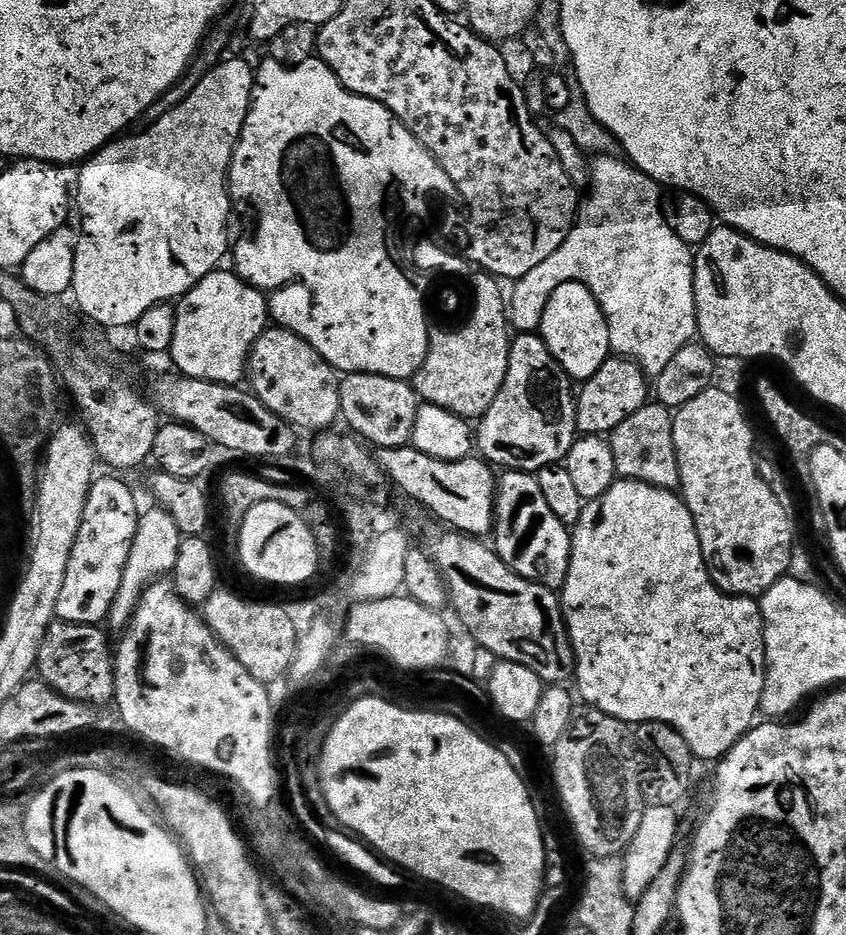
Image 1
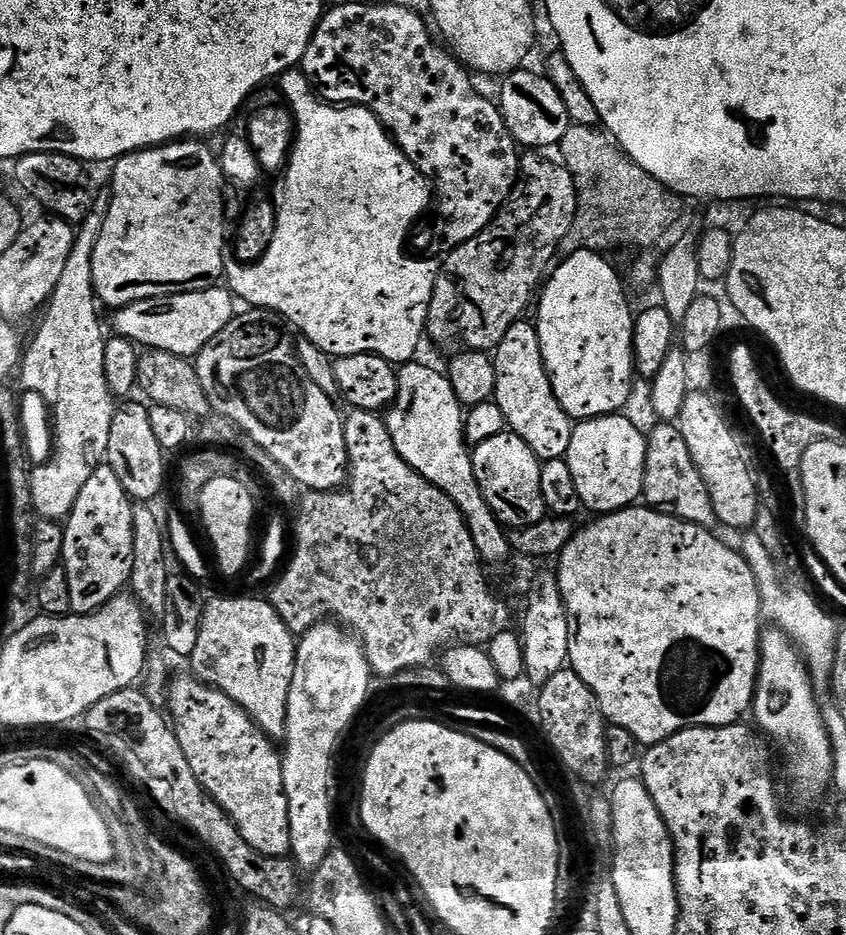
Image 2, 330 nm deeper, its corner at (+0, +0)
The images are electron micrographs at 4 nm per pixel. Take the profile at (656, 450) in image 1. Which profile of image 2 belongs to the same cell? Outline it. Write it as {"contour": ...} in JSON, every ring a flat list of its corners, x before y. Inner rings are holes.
{"contour":[[672,422,657,423,657,428,647,433,646,470,644,471,643,503,657,512,666,512,685,520,688,524,700,524,712,530,718,521,714,514,714,506,710,502,710,490,706,490,706,482,702,482,702,474,698,474,698,466,694,466,694,458,690,458,690,449,686,447,686,438,682,438,679,427]]}

